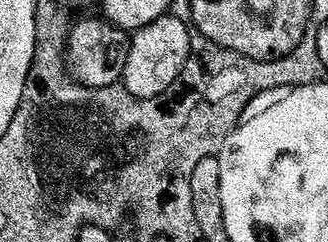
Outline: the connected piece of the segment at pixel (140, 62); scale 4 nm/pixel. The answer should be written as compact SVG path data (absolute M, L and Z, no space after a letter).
M166 16L155 20L147 28L136 31L129 43L129 55L125 60L124 89L134 98L159 98L177 83L191 57L193 40L191 26L181 18Z

